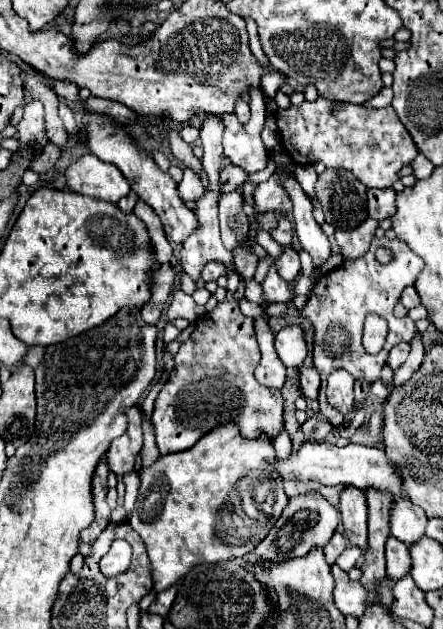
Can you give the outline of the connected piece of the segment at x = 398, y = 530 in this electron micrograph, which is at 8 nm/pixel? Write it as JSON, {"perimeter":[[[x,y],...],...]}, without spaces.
{"perimeter":[[[393,502],[389,524],[391,534],[399,538],[405,546],[411,546],[423,536],[427,516],[423,514],[423,508],[415,506],[413,502]]]}

